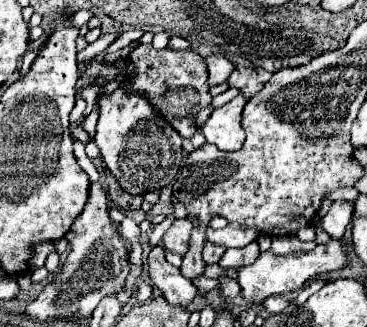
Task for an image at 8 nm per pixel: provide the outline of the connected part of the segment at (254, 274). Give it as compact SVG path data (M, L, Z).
M332 239L326 245L316 245L314 251L310 253L292 253L286 257L274 255L270 251L260 253L260 257L256 259L256 263L248 265L248 267L240 267L238 269L238 283L242 287L242 297L254 305L262 305L264 299L272 297L272 295L282 295L282 293L290 293L290 291L298 291L304 287L306 281L314 279L320 273L326 271L336 271L340 267L344 267L346 263L346 253L344 253L344 243L338 239Z

